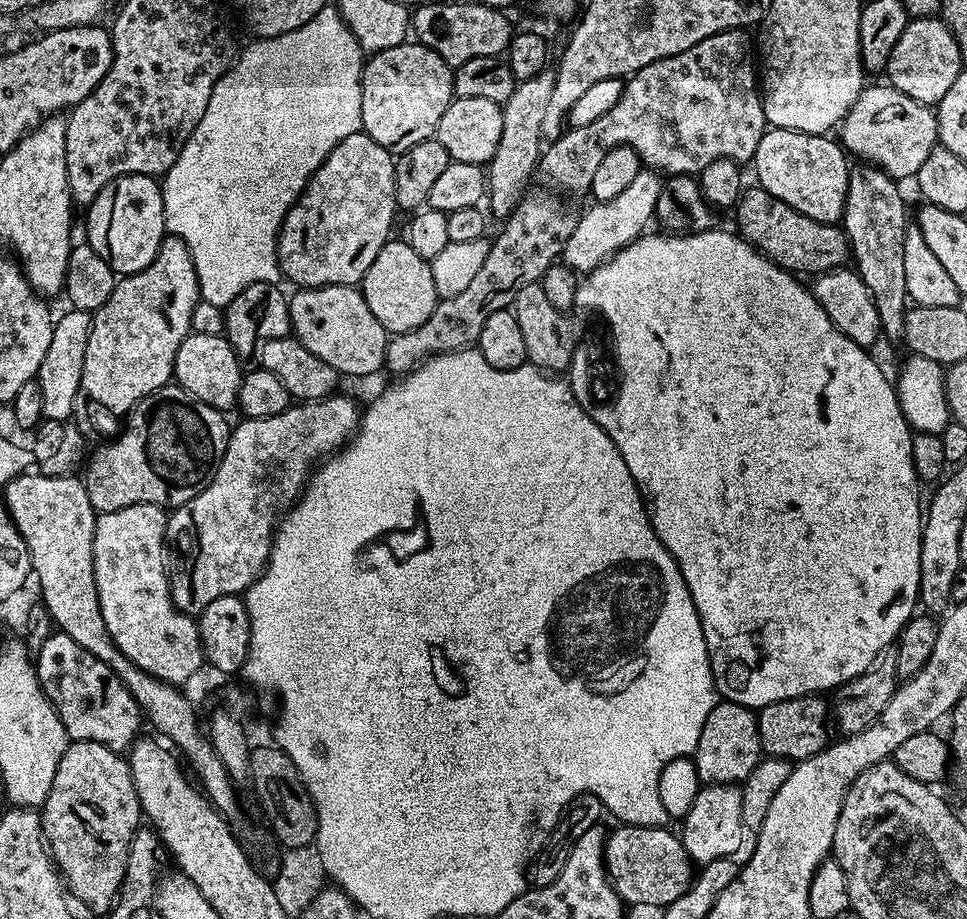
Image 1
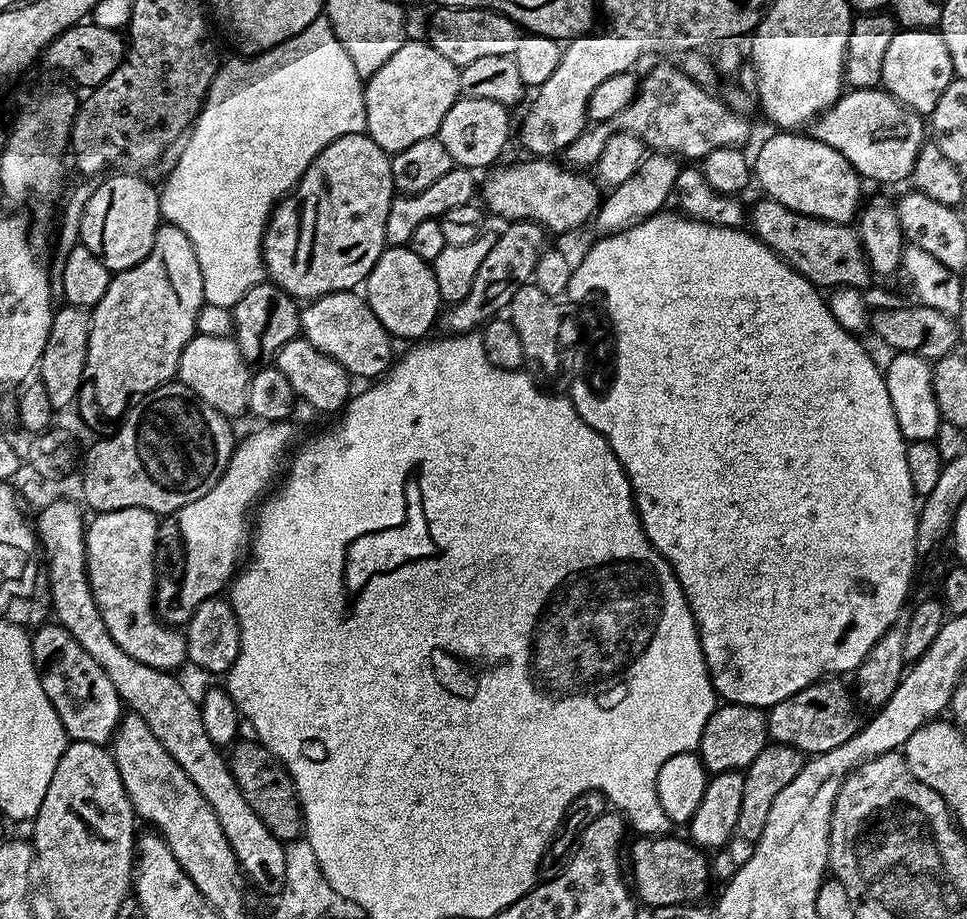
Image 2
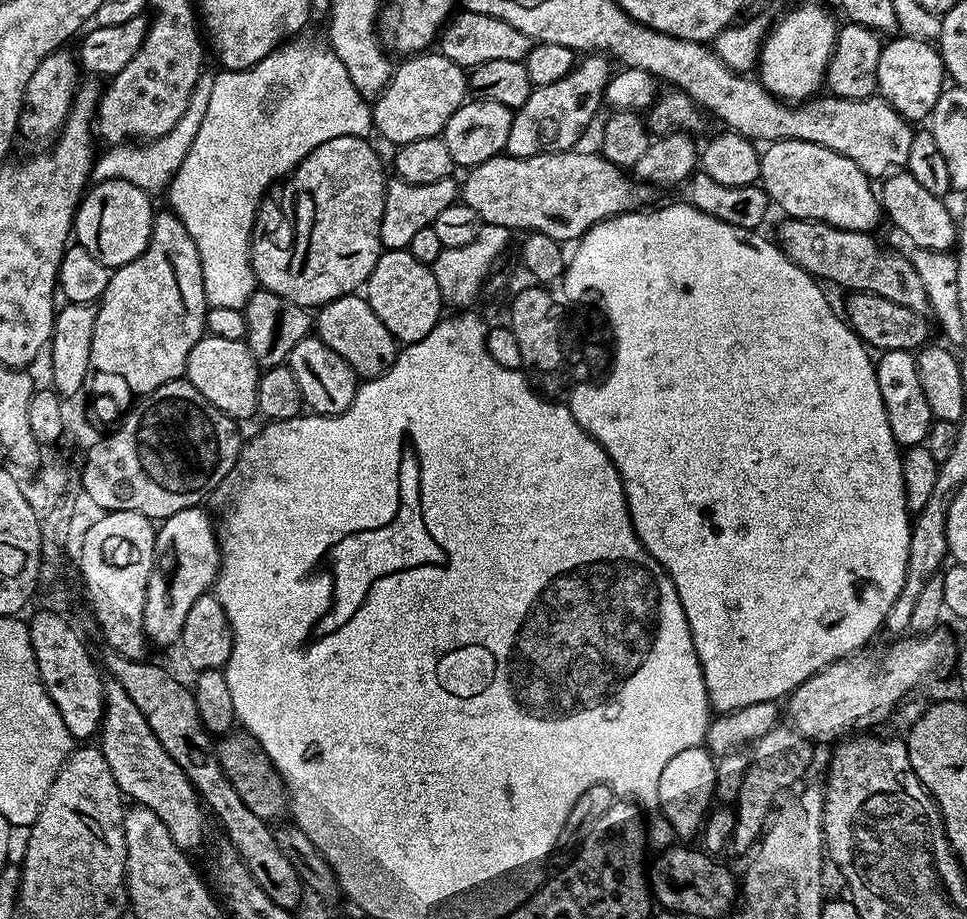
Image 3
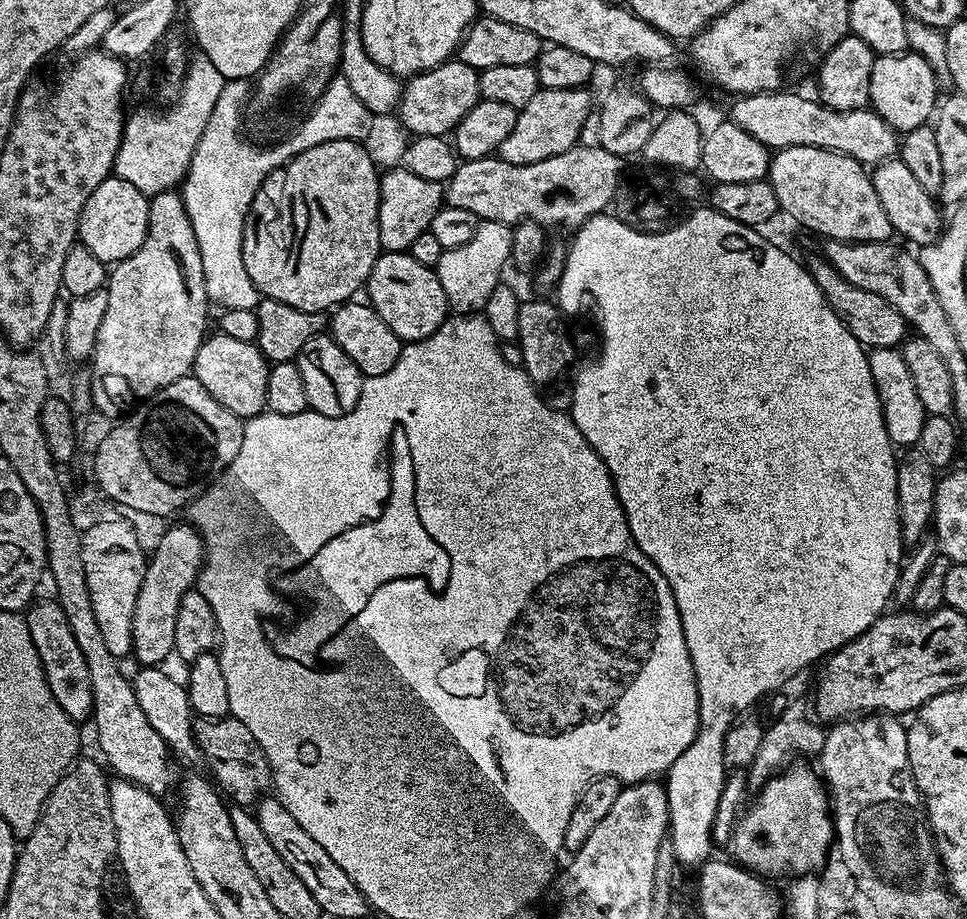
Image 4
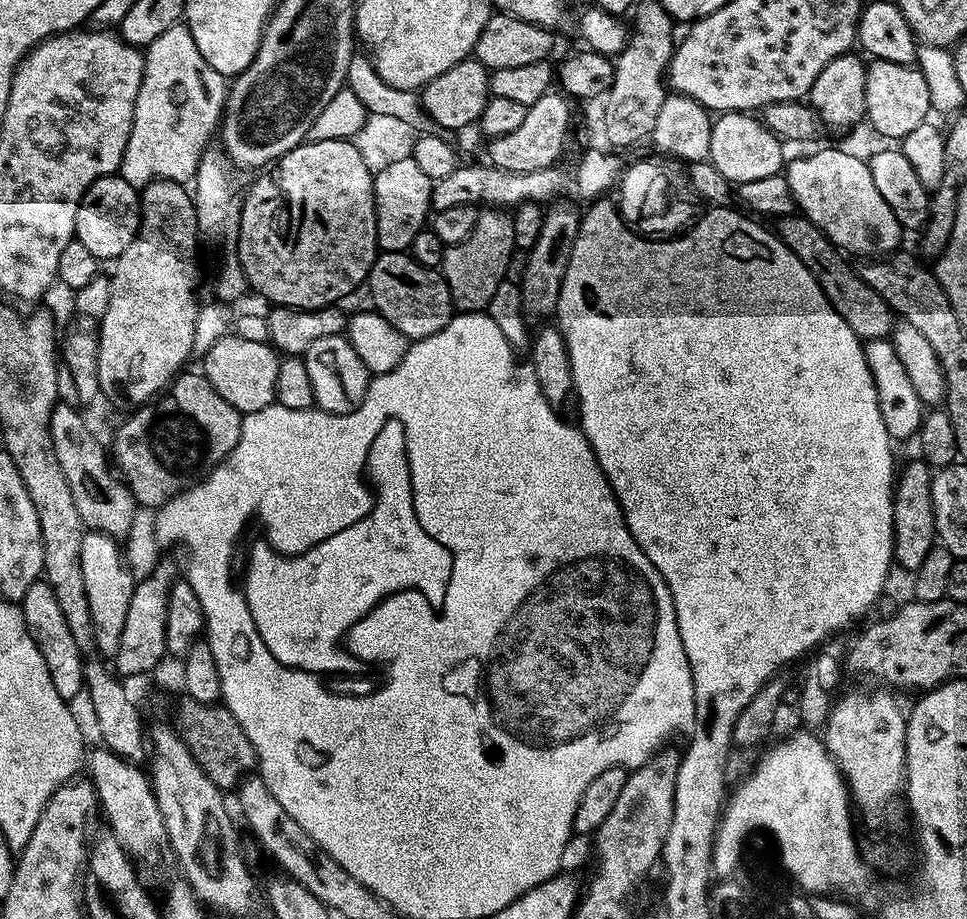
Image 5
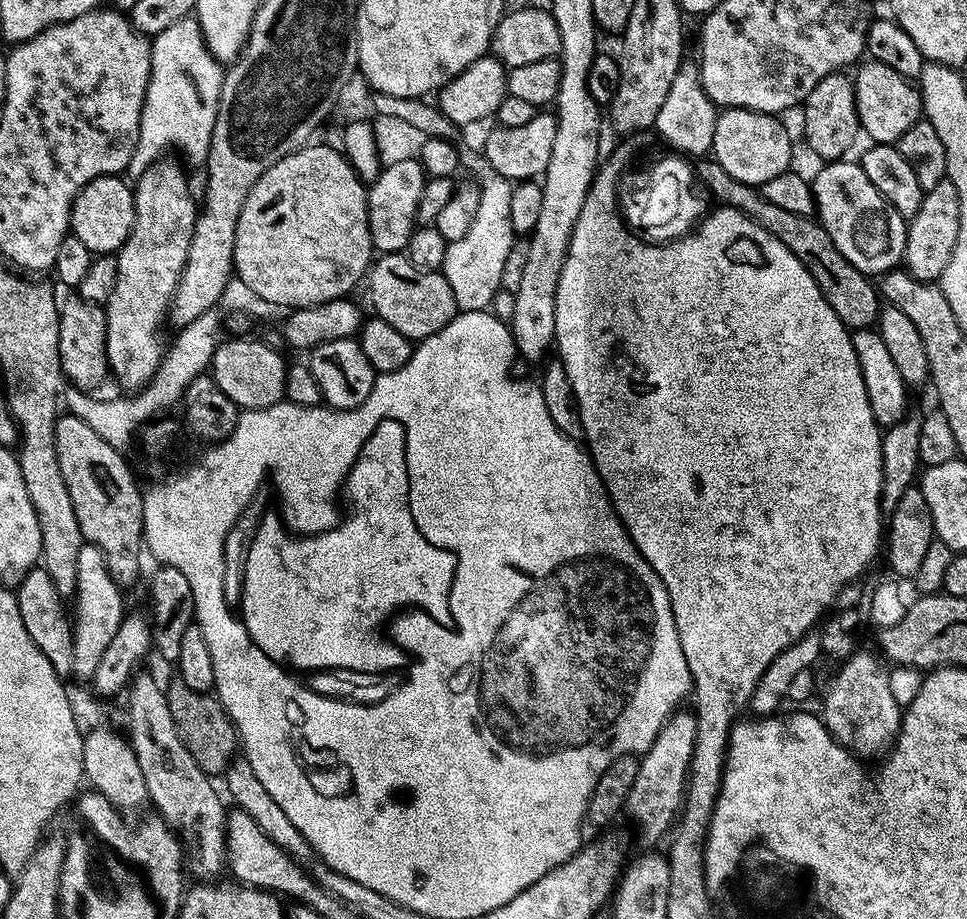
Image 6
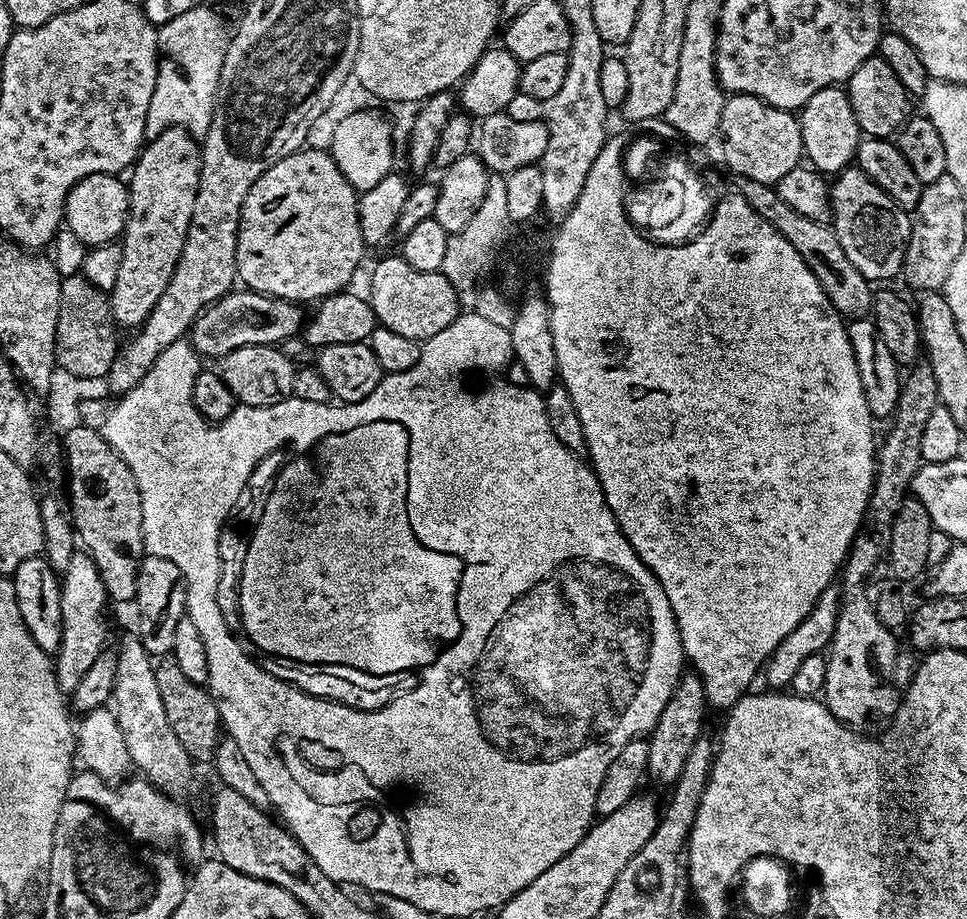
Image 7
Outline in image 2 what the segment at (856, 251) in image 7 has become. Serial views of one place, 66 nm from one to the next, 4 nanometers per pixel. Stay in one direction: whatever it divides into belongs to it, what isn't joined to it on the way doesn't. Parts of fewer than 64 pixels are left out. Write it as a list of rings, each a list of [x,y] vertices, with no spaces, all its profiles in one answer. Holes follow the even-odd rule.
[[[811,134],[796,140],[796,212],[804,208],[801,213],[807,216],[817,216],[835,224],[852,224],[862,207],[860,184],[862,177],[834,146],[818,142]]]

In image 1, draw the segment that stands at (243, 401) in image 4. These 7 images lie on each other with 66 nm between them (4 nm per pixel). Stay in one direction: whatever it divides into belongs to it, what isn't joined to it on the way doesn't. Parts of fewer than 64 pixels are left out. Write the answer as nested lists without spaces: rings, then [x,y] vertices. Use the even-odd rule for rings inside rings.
[[[192,332],[182,342],[182,346],[178,346],[172,375],[179,387],[185,388],[194,398],[206,402],[206,406],[229,410],[228,408],[237,407],[236,399],[240,393],[242,379],[240,364],[242,364],[241,357],[236,355],[227,336]]]

